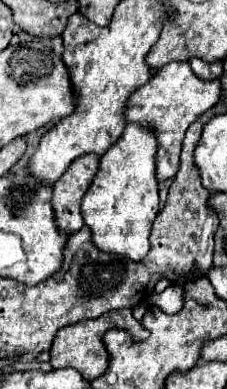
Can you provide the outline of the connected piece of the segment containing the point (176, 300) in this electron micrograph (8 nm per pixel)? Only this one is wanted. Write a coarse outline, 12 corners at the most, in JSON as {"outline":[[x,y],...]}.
{"outline":[[167,286],[151,304],[167,314],[183,308],[181,286]]}

